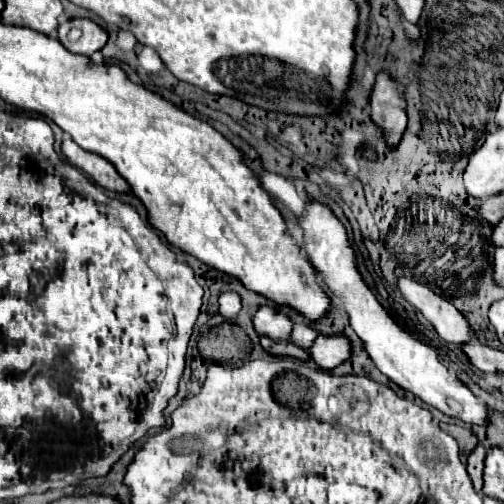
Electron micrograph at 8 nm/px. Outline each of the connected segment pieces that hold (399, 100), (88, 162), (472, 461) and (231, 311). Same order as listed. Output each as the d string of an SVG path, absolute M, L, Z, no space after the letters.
M387 73L377 75L369 105L371 121L381 131L387 149L393 151L399 145L403 131L407 127L407 115L403 95L397 93L397 83L389 79Z
M63 135L63 155L69 159L71 165L79 167L81 171L85 171L97 185L101 185L103 189L109 189L113 193L125 193L129 195L131 189L127 185L127 181L115 171L115 167L103 159L97 153L89 153L83 151L77 143L73 143L71 137Z
M477 445L477 447L473 449L473 453L469 455L469 459L467 459L467 471L469 471L469 475L471 475L471 481L473 481L473 487L475 487L477 493L479 493L481 487L483 487L485 455L487 455L487 453L485 453L483 445Z
M221 293L219 295L219 309L217 313L225 319L233 319L241 309L241 299L237 293Z

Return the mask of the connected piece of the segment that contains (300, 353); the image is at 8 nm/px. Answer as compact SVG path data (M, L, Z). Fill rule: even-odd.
M261 337L261 345L275 357L293 357L293 359L301 359L301 361L309 359L309 353L305 349L293 345L291 341L271 341L267 337Z

